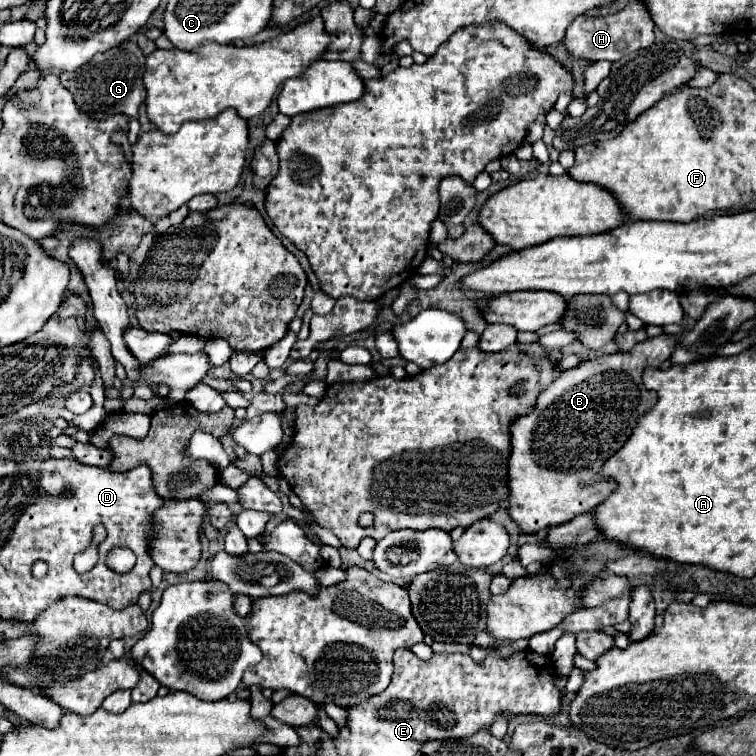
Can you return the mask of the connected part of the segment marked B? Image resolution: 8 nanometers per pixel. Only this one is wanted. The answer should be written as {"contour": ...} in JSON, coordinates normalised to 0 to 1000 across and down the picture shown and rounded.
{"contour":[[[873,442],[841,455],[836,466],[772,476],[762,487],[741,492],[696,550],[677,556],[677,606],[672,606],[672,683],[693,706],[754,690],[765,680],[788,672],[812,646],[810,638],[770,643],[783,635],[799,611],[812,603],[836,569],[844,550],[860,542],[865,521],[849,505],[852,487],[870,487],[894,460],[894,444]]]}

